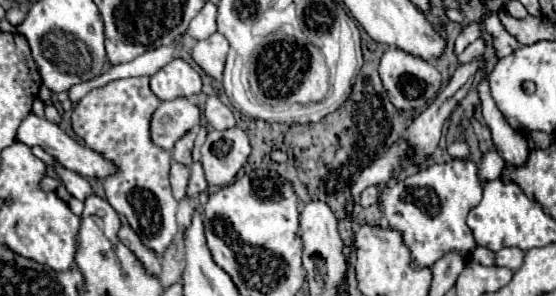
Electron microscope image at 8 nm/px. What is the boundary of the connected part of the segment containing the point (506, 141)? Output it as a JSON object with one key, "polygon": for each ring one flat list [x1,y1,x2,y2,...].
{"polygon":[[486,76,478,82,478,96,480,96,480,104,482,104,484,122,492,130,492,140,494,140,496,150,506,160,506,164,510,164,514,168,524,166,528,162,528,154,530,154,528,140,526,140,524,134,514,132,514,128,510,128,506,124,506,120,502,120,502,114,498,112,494,100,490,96,490,88,488,88,488,78]]}

